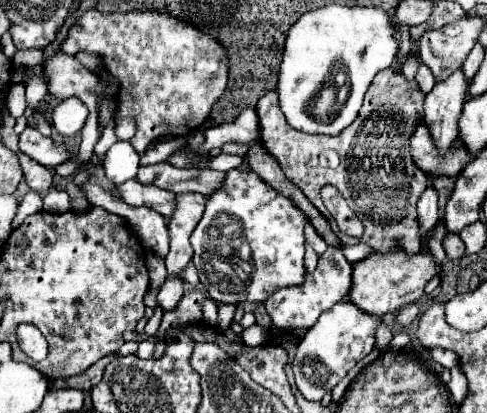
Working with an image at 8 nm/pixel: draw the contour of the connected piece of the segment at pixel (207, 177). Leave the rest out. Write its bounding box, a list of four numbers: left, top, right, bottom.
[136,162,226,194]

